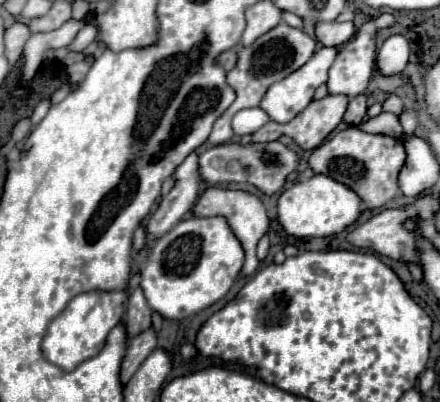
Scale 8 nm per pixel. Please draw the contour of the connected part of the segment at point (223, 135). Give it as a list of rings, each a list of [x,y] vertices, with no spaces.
[[[279,23],[277,27],[273,27],[271,31],[267,31],[265,35],[261,35],[253,45],[249,47],[241,47],[237,53],[237,65],[227,73],[227,85],[235,89],[237,99],[233,101],[233,105],[215,121],[211,135],[209,135],[209,143],[211,145],[221,145],[227,143],[233,137],[233,127],[231,127],[231,119],[237,111],[247,109],[247,107],[259,107],[261,99],[265,97],[267,89],[285,79],[287,75],[291,75],[293,71],[297,71],[301,65],[305,65],[309,61],[309,57],[315,53],[315,39],[305,35],[301,29],[289,27],[285,23]]]

